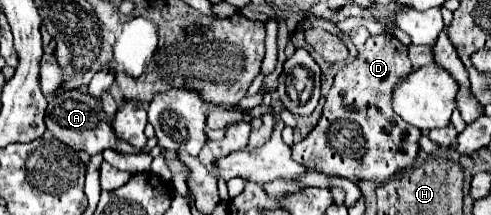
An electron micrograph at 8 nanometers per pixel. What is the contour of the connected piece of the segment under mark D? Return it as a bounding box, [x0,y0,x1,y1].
[292,33,422,183]

